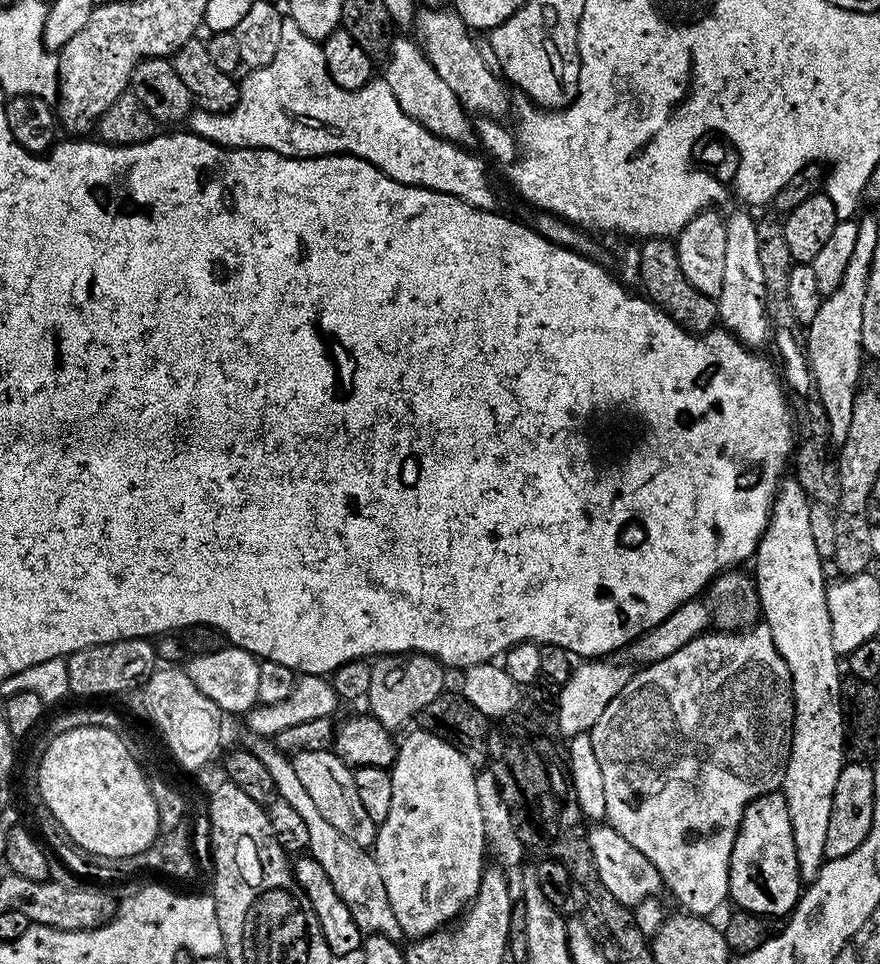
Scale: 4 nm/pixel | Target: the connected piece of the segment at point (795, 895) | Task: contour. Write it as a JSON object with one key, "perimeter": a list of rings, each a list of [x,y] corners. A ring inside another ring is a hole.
{"perimeter":[[[783,791],[760,796],[744,812],[730,862],[730,896],[736,908],[756,916],[791,917],[800,903],[802,881],[794,846],[794,826]]]}

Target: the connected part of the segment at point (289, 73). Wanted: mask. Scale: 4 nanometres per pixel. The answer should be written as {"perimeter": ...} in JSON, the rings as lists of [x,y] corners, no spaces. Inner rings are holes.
{"perimeter":[[[285,19],[282,26],[282,42],[274,62],[265,68],[257,68],[248,81],[243,81],[240,101],[232,112],[214,116],[203,110],[193,111],[190,117],[191,131],[203,140],[209,140],[219,148],[251,148],[265,152],[277,152],[280,156],[291,156],[294,160],[315,160],[317,156],[357,156],[370,162],[378,170],[396,180],[399,184],[409,184],[411,188],[429,188],[447,196],[457,196],[470,206],[491,212],[497,207],[496,192],[492,189],[492,180],[488,177],[488,168],[467,147],[452,144],[438,138],[423,128],[414,118],[410,118],[398,106],[394,90],[390,90],[387,79],[376,78],[362,90],[351,93],[342,90],[330,78],[326,66],[326,54],[323,43],[306,38],[298,30],[298,22]]]}

